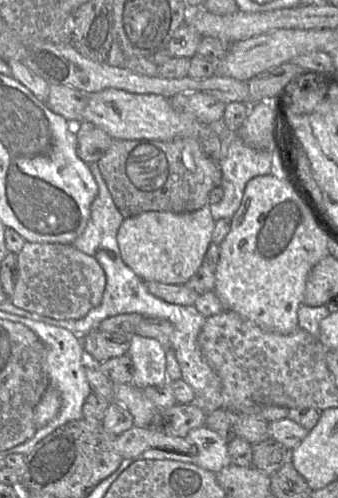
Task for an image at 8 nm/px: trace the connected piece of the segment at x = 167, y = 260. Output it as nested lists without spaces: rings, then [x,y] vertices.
[[[209,206],[190,213],[145,212],[125,218],[117,232],[121,258],[143,281],[185,284],[202,263],[214,225]]]

